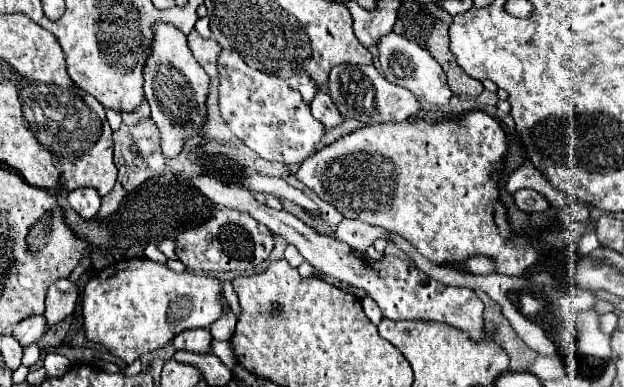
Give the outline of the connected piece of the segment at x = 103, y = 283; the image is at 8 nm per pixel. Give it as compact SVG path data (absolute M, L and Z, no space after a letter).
M151 259L115 261L110 266L95 271L83 289L81 305L83 305L85 337L93 343L101 343L125 363L133 363L143 353L165 347L177 333L187 329L209 327L213 321L217 321L223 313L219 297L221 297L221 283L211 275L195 275L191 271L175 273L167 269L167 265L155 263Z

